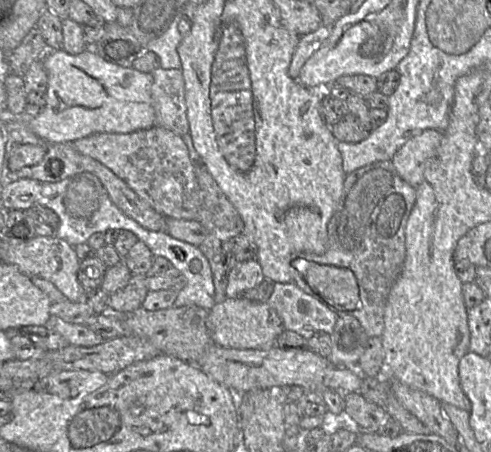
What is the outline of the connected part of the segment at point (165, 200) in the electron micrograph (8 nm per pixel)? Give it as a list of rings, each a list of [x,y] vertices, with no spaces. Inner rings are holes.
[[[153,126],[130,133],[95,133],[73,142],[83,155],[108,167],[155,211],[164,217],[195,220],[202,206],[202,191],[194,163],[182,137],[173,131]]]

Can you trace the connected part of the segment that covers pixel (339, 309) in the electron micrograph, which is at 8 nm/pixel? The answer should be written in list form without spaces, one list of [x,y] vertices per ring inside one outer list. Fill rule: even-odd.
[[[310,262],[304,267],[304,276],[306,282],[315,293],[310,293],[310,295],[319,300],[334,313],[337,312],[340,316],[349,316],[346,312],[356,309],[355,305],[361,301],[360,289],[356,277],[349,268]]]

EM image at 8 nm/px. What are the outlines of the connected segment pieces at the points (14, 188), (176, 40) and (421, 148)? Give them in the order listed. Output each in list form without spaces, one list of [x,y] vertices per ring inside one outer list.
[[[21,178],[1,188],[4,208],[8,210],[28,210],[34,208],[36,197],[41,192],[42,182]]]
[[[178,13],[171,22],[168,29],[159,37],[152,39],[145,46],[145,50],[154,52],[160,59],[160,67],[164,69],[180,69],[181,61],[177,52],[177,47],[182,40],[178,24],[182,18],[182,13]]]
[[[426,129],[409,139],[391,159],[399,176],[414,188],[423,180],[427,162],[437,153],[443,131]]]

